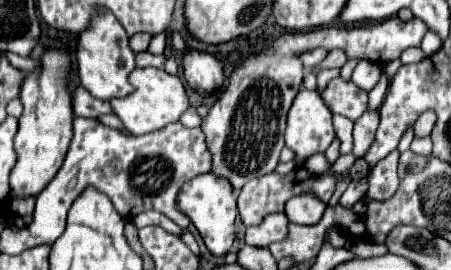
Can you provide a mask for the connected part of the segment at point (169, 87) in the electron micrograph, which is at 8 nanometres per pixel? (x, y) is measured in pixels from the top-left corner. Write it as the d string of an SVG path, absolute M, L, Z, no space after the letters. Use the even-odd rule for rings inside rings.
M136 67L130 73L130 83L134 85L134 91L122 99L110 99L114 115L124 123L124 127L134 135L152 133L156 129L162 129L164 125L178 121L180 115L188 109L188 95L182 85L182 81L176 75L168 75L164 69L156 67Z

